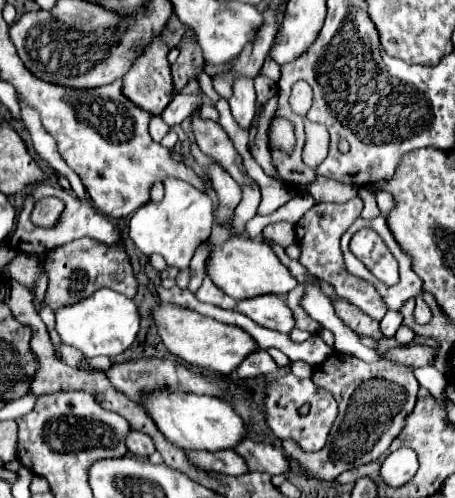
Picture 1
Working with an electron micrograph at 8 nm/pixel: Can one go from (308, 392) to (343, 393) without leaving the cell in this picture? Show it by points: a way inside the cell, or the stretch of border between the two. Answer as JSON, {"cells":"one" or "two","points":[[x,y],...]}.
{"cells":"two","points":[[331,433],[338,414],[337,401],[332,393],[326,391],[323,387],[317,386],[316,382],[312,381],[311,378]]}

